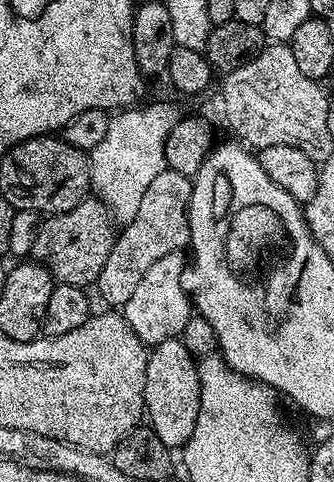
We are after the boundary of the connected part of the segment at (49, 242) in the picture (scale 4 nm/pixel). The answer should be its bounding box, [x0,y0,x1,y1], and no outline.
[31,194,115,289]

